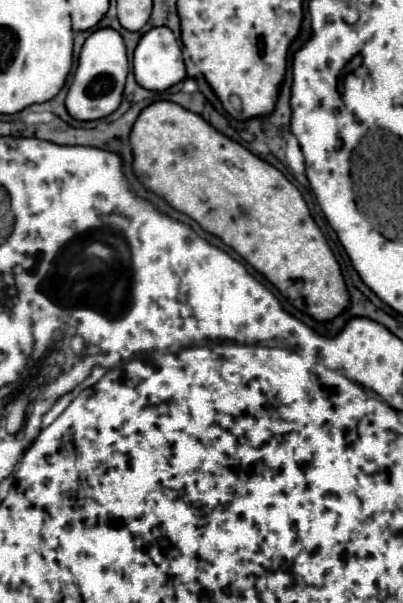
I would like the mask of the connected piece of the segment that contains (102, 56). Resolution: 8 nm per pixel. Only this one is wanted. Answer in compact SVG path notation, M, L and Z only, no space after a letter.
M113 28L95 30L83 44L73 82L67 92L67 110L75 120L99 120L113 114L123 98L123 86L127 78L129 62L125 54L125 42Z

